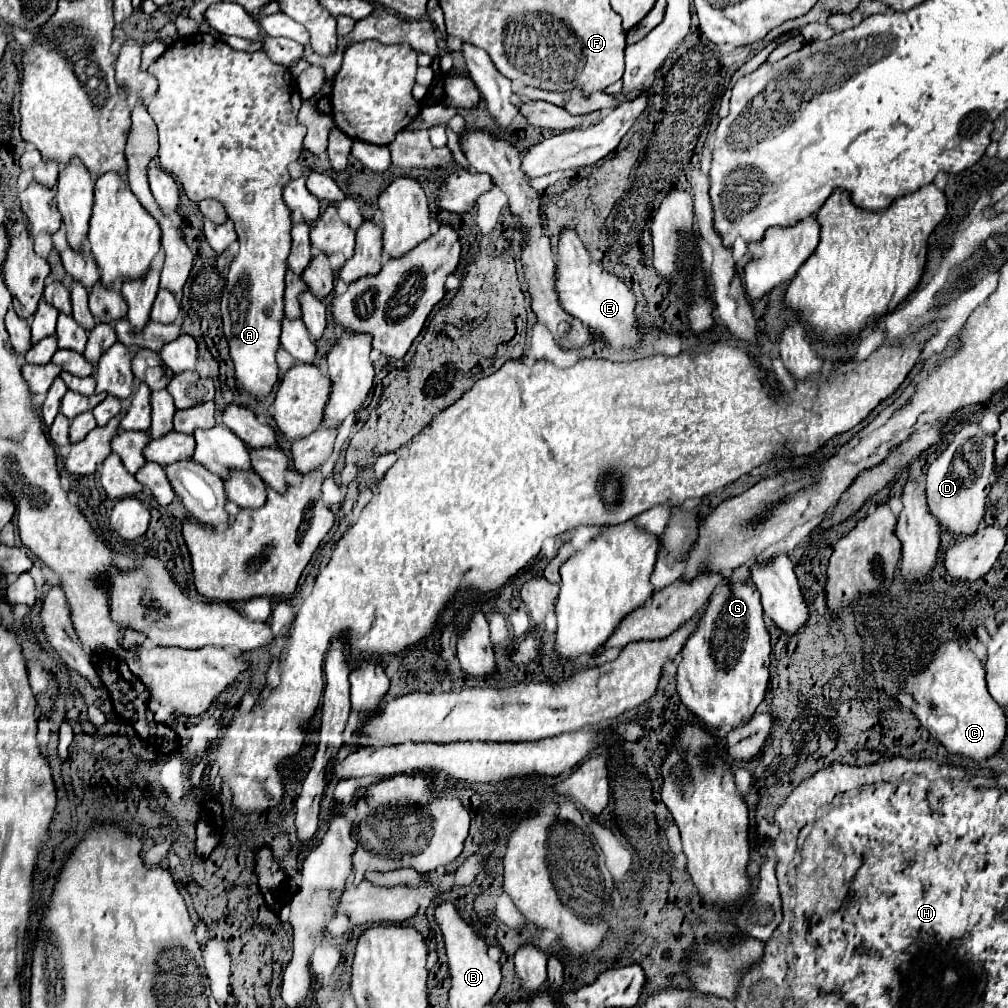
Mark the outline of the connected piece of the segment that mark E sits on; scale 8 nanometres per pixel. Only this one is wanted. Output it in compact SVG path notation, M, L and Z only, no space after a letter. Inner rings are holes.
M563 228L559 234L559 246L553 254L555 260L555 292L561 308L581 320L583 324L595 328L615 350L625 346L639 344L639 334L635 330L635 296L631 290L613 274L607 274L601 266L597 266L579 236Z

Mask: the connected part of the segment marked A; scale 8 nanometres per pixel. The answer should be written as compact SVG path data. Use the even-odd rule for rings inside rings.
M195 34L195 36L189 36L189 38L187 36L177 38L177 42L173 42L159 56L159 60L149 66L149 72L159 82L157 94L149 102L149 114L151 114L151 118L155 120L155 124L159 128L159 152L157 152L157 156L159 156L161 166L171 176L175 176L177 182L181 182L181 188L183 188L185 196L191 202L199 202L199 200L205 200L205 198L219 200L225 206L227 218L235 224L235 232L237 232L237 238L239 238L239 254L235 256L235 260L229 266L227 286L225 286L223 298L221 298L221 318L223 318L225 336L229 340L229 352L231 352L231 358L233 358L233 364L235 364L235 376L237 376L239 386L243 390L247 390L249 394L253 394L257 398L263 398L263 396L267 396L271 392L273 384L277 382L277 370L279 370L279 366L275 362L275 352L277 352L279 334L281 334L279 324L281 324L281 318L283 318L283 286L285 286L287 256L291 252L291 234L289 234L291 232L291 210L283 202L281 192L283 192L283 186L289 182L289 170L287 168L289 168L291 162L295 162L299 158L301 148L303 148L303 138L305 138L305 132L307 132L307 128L297 122L297 112L301 108L301 96L299 96L297 80L293 78L293 74L291 74L289 68L271 62L263 50L253 52L253 54L249 54L249 52L237 52L229 44L225 44L223 40L213 38L211 34Z

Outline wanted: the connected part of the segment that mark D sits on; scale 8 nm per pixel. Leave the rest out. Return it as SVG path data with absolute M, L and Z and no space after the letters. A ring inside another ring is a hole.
M969 422L955 434L945 452L933 460L927 470L925 492L929 510L955 538L975 532L977 524L983 520L985 498L993 482L993 448L995 438L983 432L981 422Z

